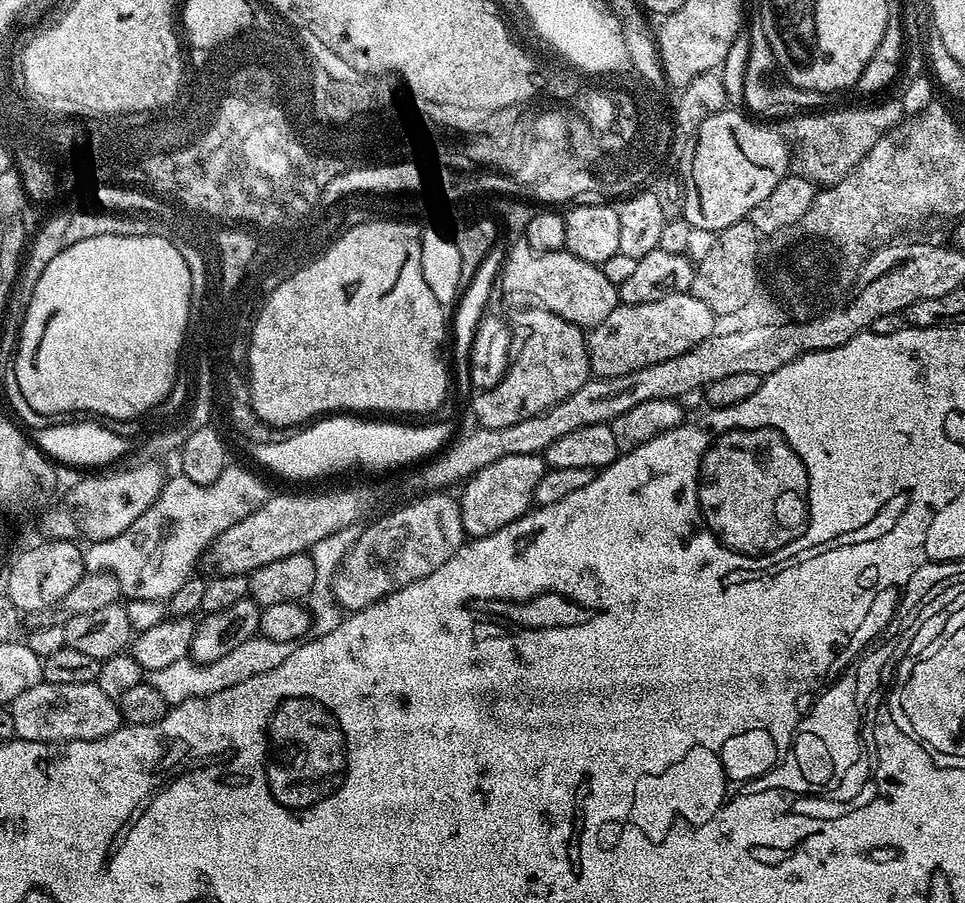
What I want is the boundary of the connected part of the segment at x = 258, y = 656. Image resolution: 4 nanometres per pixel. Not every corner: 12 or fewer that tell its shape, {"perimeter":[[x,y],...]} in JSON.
{"perimeter":[[259,634],[209,664],[179,660],[147,673],[170,706],[209,696],[290,658]]}

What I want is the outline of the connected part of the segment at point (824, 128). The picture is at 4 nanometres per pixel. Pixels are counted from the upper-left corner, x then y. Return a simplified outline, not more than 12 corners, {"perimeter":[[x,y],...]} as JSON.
{"perimeter":[[899,99],[783,121],[790,168],[836,184],[905,119]]}

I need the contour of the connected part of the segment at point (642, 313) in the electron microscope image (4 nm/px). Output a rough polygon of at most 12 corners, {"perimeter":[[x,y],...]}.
{"perimeter":[[691,291],[620,304],[587,333],[593,377],[666,362],[717,331]]}

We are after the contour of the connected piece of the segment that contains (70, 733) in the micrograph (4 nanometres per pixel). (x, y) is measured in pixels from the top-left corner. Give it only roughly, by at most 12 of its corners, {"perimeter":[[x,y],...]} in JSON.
{"perimeter":[[94,682],[12,700],[21,740],[97,740],[122,726]]}

